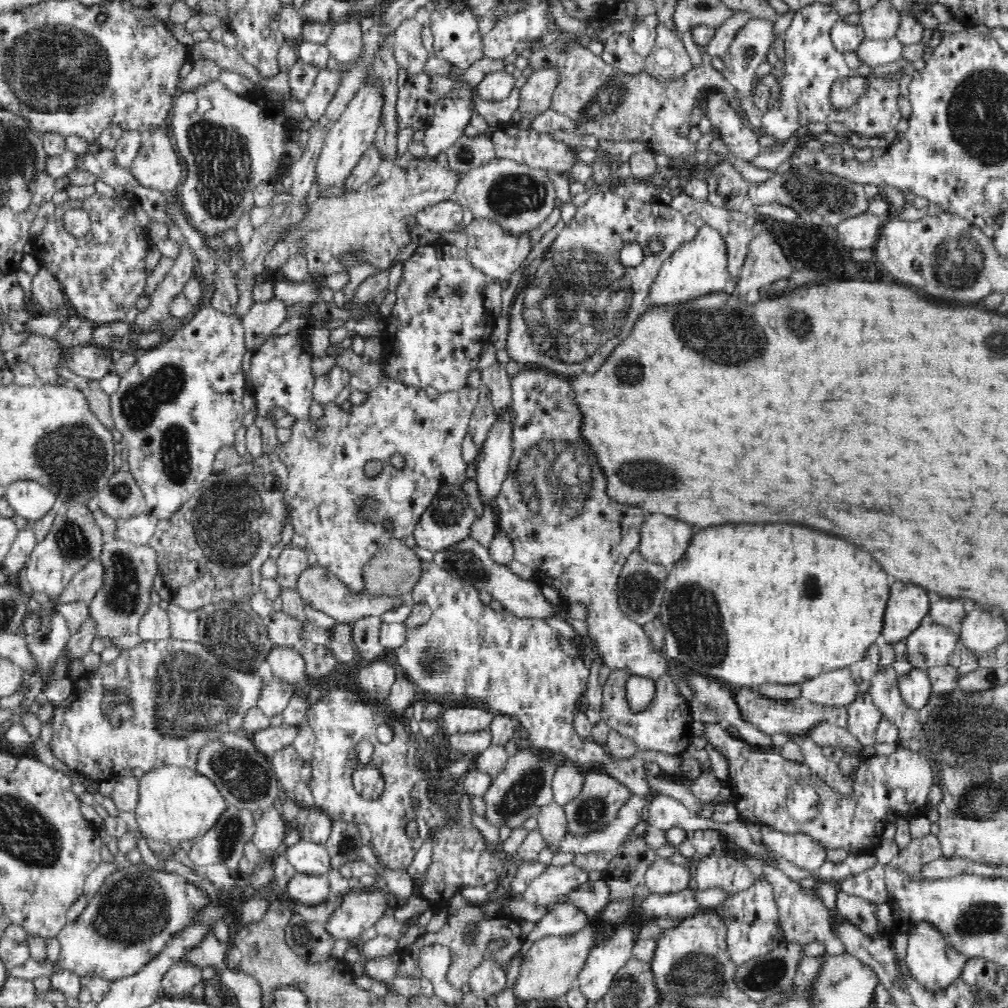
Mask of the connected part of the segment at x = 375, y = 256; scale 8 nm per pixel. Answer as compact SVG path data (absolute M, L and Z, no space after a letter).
M406 152L397 158L388 180L337 197L320 196L312 202L305 219L289 232L285 241L276 243L266 257L266 271L277 272L288 256L296 252L303 252L308 259L309 272L320 276L342 273L350 268L354 259L370 263L380 271L388 269L400 248L410 244L406 217L430 205L450 201L460 180L462 173L441 166L435 159L414 157Z

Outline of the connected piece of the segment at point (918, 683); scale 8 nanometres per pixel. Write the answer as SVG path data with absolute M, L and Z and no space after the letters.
M913 667L907 674L898 676L898 692L907 707L920 712L928 704L932 692L926 671Z

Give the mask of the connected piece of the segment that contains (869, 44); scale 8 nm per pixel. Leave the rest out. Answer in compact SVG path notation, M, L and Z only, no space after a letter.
M896 36L878 41L866 39L856 53L860 61L869 64L871 68L876 68L883 64L898 62L900 59L904 60L904 47Z

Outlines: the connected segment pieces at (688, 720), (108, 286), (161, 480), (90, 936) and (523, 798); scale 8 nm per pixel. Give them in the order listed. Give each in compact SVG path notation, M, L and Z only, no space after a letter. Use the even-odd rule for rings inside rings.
M611 671L603 686L604 698L603 706L600 709L601 718L610 728L626 738L632 739L637 752L653 751L654 754L666 753L673 757L684 753L693 737L691 724L694 720L690 714L689 702L680 695L674 680L668 675L662 675L655 681L656 694L650 706L645 711L634 713L628 706L625 693L626 680L629 676L630 673L624 671Z
M97 192L88 199L68 199L56 206L53 217L48 219L41 233L31 240L32 254L61 282L71 312L80 318L88 318L96 324L122 321L136 305L138 298L146 294L144 290L147 276L145 260L150 246L147 231L144 227L137 225L134 211L123 209L115 199ZM74 209L82 209L90 217L88 232L78 237L62 227L62 213Z
M206 301L200 304L196 312L189 317L180 329L175 330L174 335L168 342L164 344L158 343L155 346L138 352L135 363L120 379L118 390L109 395L112 409L112 416L116 423L115 429L122 434L121 444L127 450L127 461L129 462L129 471L137 480L138 486L142 489L142 493L146 496L146 503L149 505L149 515L153 515L158 520L170 519L201 487L206 478L212 474L212 466L216 460L216 454L220 452L220 448L234 444L234 436L242 426L242 420L246 416L246 410L242 405L244 392L249 390L249 385L244 377L244 366L247 362L249 353L245 341L245 328L243 327L241 318L236 315L226 315L218 312Z
M140 862L136 865L124 865L122 870L118 869L114 874L110 874L110 876L105 878L105 881L98 892L92 898L88 899L88 904L82 914L73 922L67 922L64 928L61 928L61 931L57 934L56 938L60 942L61 950L55 963L56 969L58 971L62 971L63 969L69 970L71 973L77 974L79 977L88 976L94 978L97 976L104 978L104 980L109 982L136 975L145 964L148 964L148 962L150 962L150 960L152 960L152 958L166 946L166 942L168 942L174 934L178 934L181 928L184 928L184 925L190 918L192 918L192 916L194 916L194 913L197 910L200 910L200 908L205 906L208 902L209 897L203 887L198 886L198 888L196 888L196 886L192 886L192 884L182 882L182 880L180 880L180 875L178 874L168 873L161 870L161 868L152 869L144 862Z
M520 749L509 757L504 770L491 781L490 788L482 794L486 805L485 819L496 826L508 826L512 830L522 827L532 816L536 817L542 807L554 802L552 782L559 760L545 754L536 755L526 749Z

